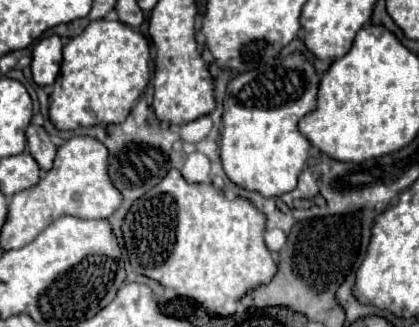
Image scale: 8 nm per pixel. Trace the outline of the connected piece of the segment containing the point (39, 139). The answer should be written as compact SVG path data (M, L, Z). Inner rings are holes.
M29 125L27 131L25 131L25 137L27 137L27 153L37 161L37 165L43 171L49 171L51 165L53 165L57 149L49 141L45 129L37 127L37 125Z

